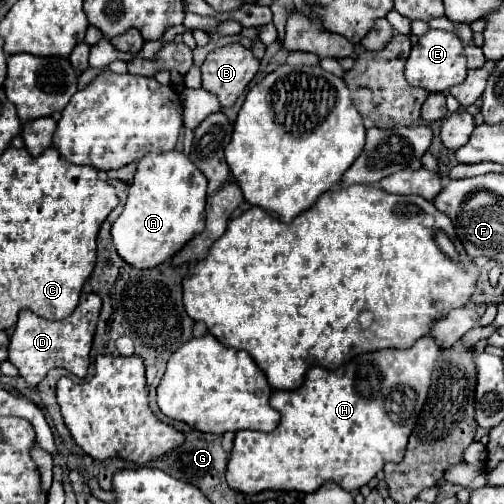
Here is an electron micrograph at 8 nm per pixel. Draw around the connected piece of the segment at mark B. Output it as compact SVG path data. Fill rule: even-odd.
M231 43L207 55L201 65L201 87L213 93L221 107L231 107L257 71L259 59L255 59L241 43Z

